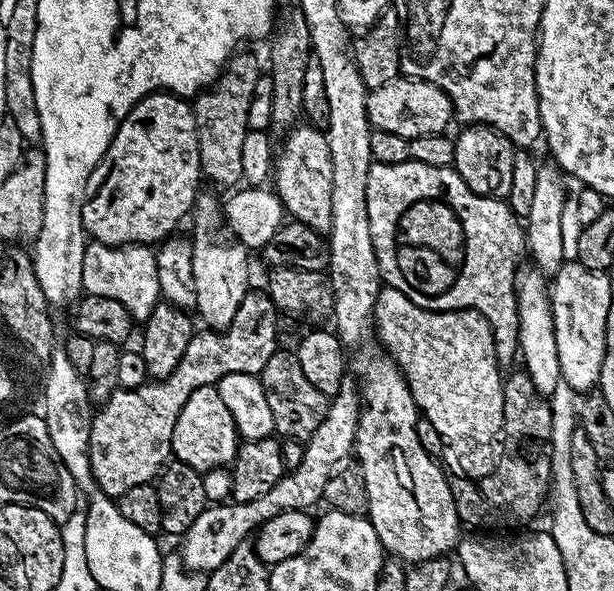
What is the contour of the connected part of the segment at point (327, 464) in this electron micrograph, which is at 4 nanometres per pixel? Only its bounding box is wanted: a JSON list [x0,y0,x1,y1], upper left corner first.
[178,408,359,575]

